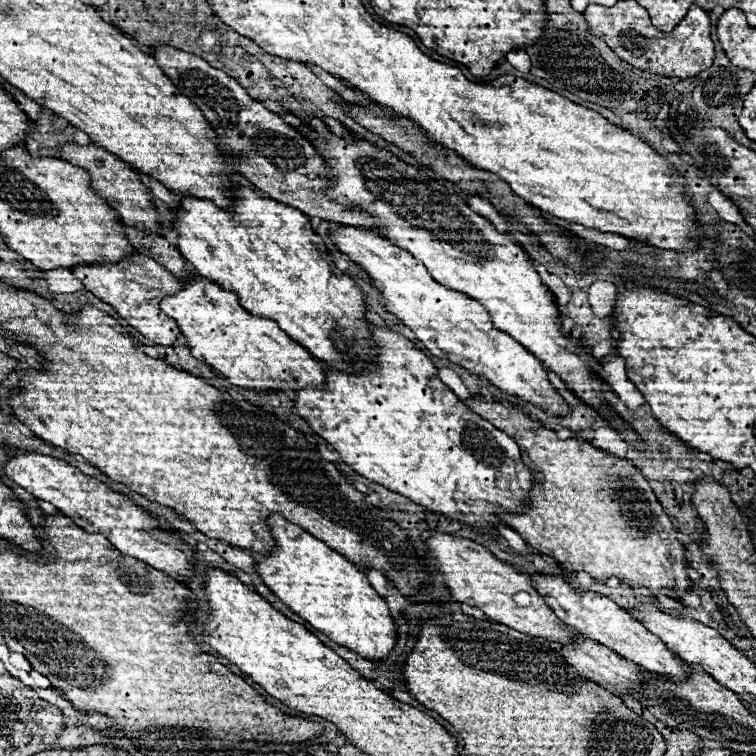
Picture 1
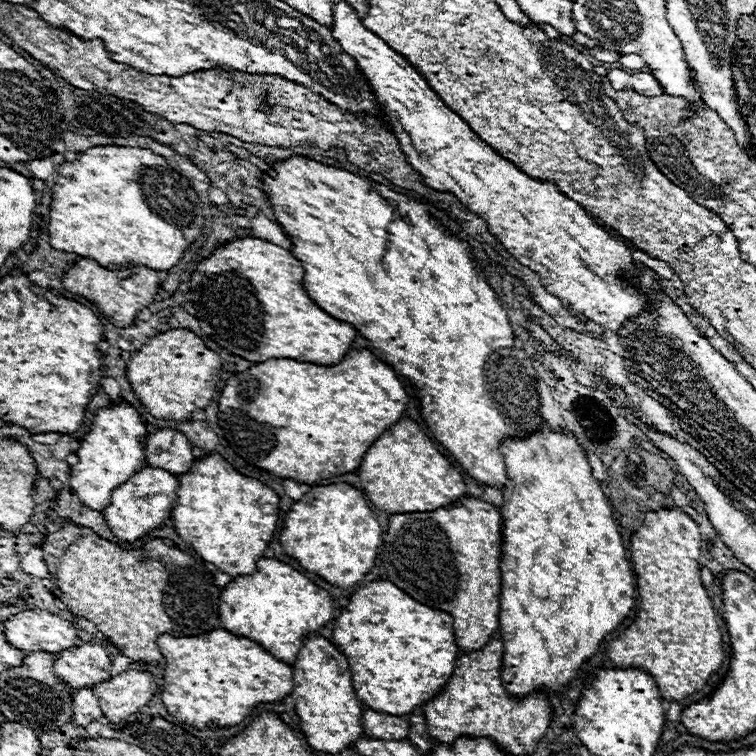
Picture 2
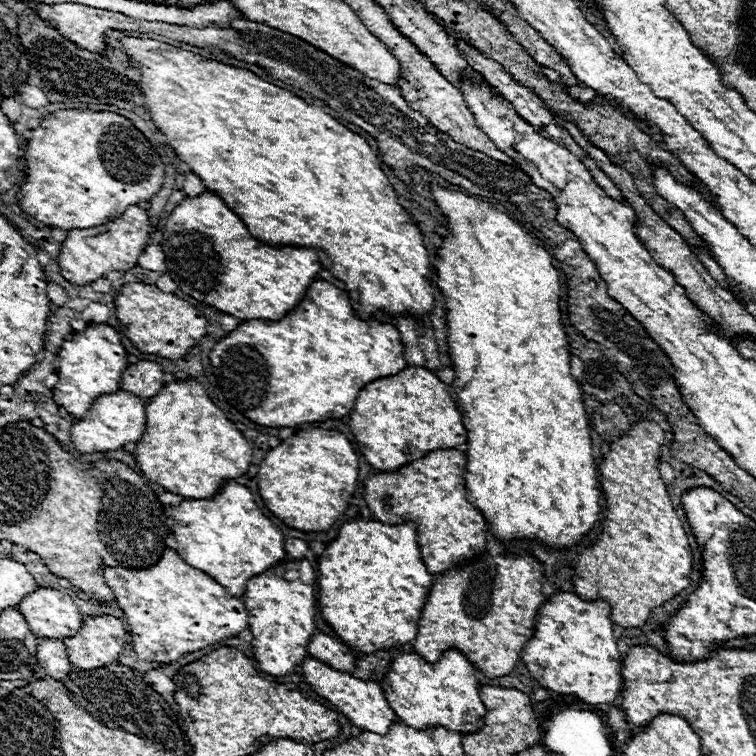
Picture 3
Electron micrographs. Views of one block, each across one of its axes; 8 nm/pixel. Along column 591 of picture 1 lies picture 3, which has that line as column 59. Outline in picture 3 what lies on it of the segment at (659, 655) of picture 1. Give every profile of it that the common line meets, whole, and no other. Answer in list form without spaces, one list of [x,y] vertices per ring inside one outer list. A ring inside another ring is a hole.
[[[40,586],[18,604],[30,632],[38,638],[74,636],[82,626],[80,612],[68,594]]]

